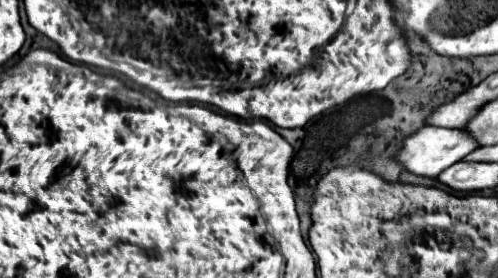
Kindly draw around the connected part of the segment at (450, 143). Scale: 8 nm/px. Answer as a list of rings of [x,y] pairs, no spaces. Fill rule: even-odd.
[[[424,127],[422,131],[410,135],[410,139],[406,139],[402,143],[402,149],[398,153],[398,161],[404,165],[404,169],[408,169],[416,175],[436,177],[440,171],[462,161],[466,155],[470,155],[472,151],[476,151],[480,147],[482,145],[466,129],[462,131],[462,129],[444,129],[444,127]]]

